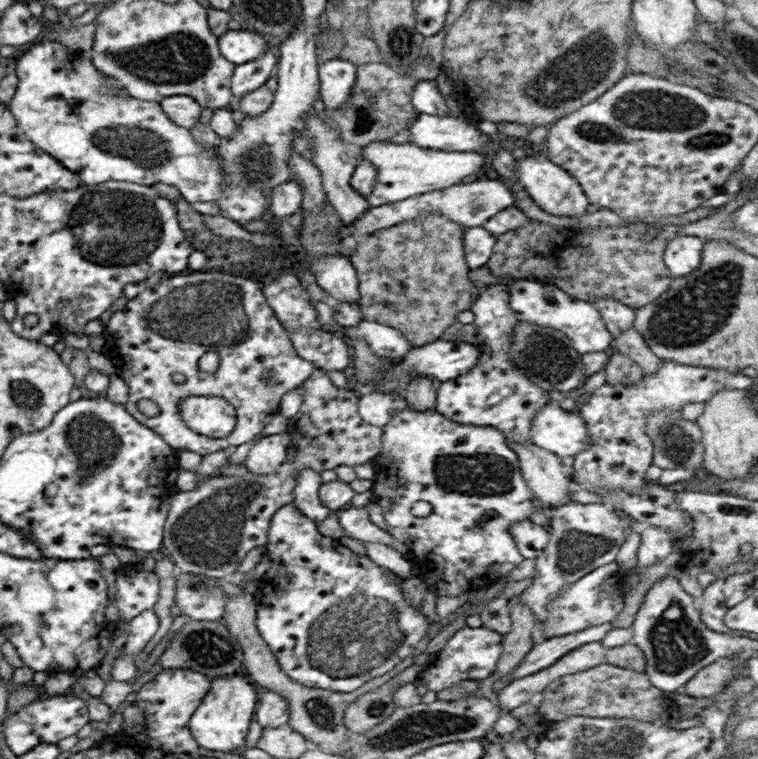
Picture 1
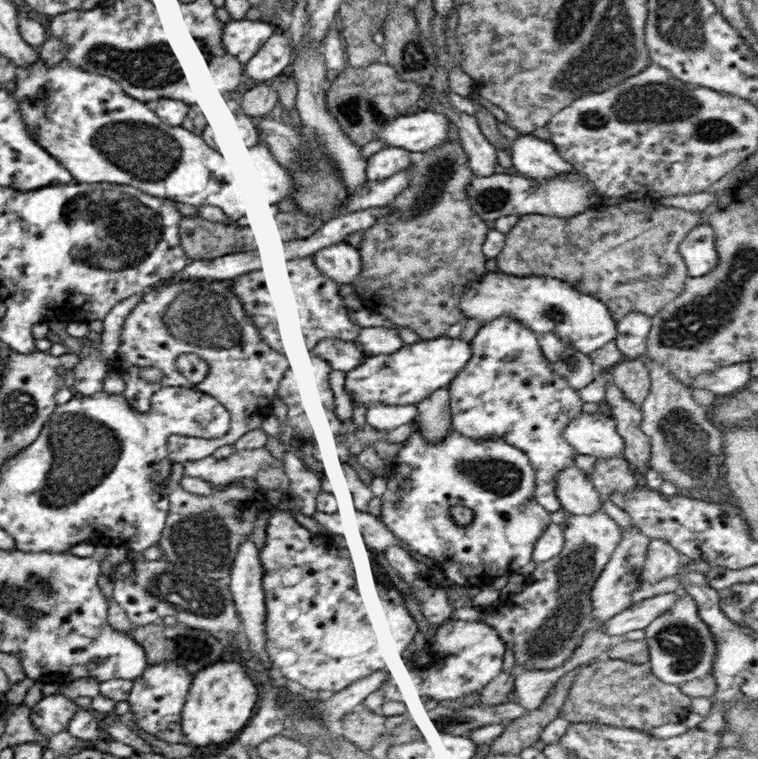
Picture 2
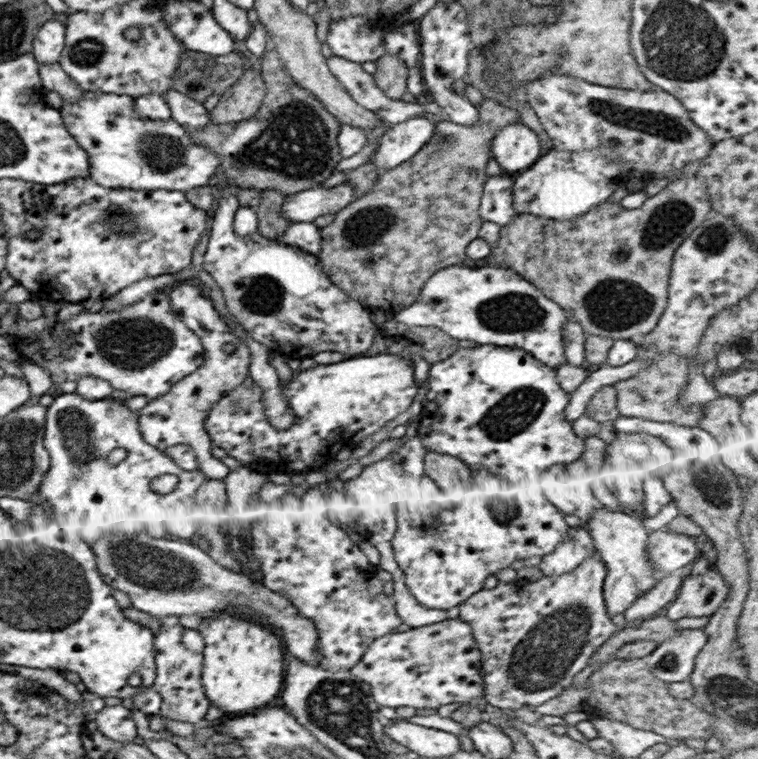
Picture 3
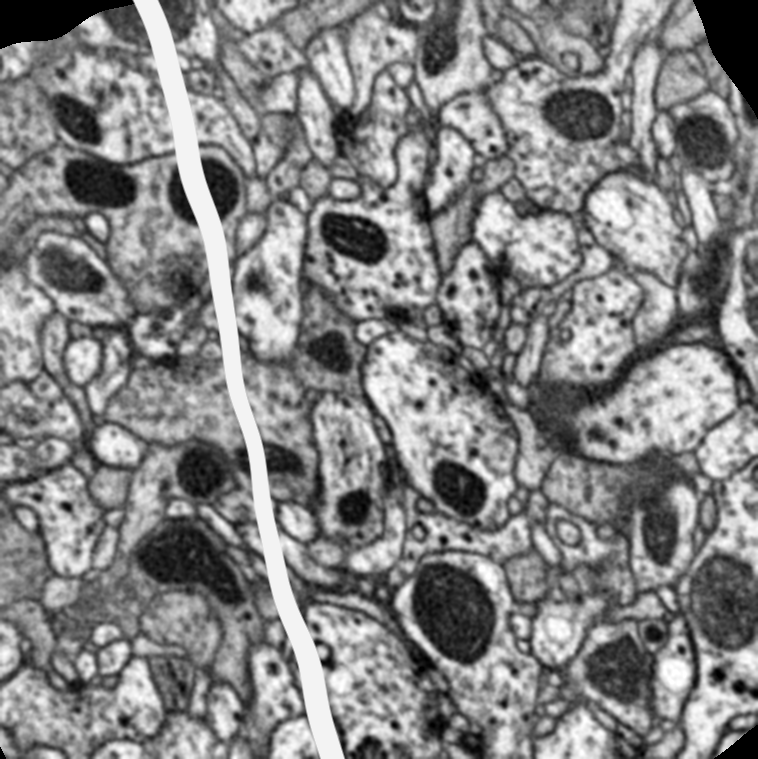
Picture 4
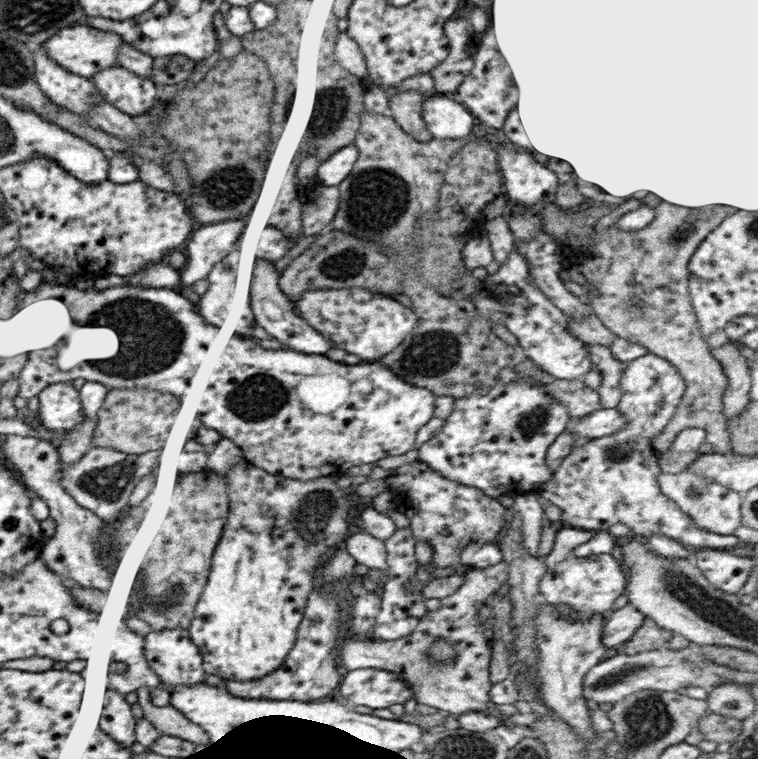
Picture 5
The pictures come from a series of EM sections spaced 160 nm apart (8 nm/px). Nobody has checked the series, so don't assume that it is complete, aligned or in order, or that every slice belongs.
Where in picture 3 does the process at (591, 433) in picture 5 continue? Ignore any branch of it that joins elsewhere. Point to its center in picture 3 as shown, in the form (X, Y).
(695, 443)

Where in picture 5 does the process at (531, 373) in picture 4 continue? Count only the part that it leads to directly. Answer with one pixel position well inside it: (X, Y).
(369, 551)

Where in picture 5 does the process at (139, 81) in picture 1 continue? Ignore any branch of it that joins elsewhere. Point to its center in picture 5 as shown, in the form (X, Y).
(83, 50)

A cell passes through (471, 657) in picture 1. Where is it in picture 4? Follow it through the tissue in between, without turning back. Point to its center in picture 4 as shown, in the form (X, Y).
(630, 215)

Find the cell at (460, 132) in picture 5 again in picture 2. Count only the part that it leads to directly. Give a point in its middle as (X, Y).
(390, 160)

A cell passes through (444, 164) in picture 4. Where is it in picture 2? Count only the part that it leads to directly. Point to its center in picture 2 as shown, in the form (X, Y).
(497, 482)

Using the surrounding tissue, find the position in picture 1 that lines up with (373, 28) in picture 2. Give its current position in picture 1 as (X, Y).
(368, 30)

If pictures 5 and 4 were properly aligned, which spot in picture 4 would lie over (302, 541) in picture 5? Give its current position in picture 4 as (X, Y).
(566, 386)

